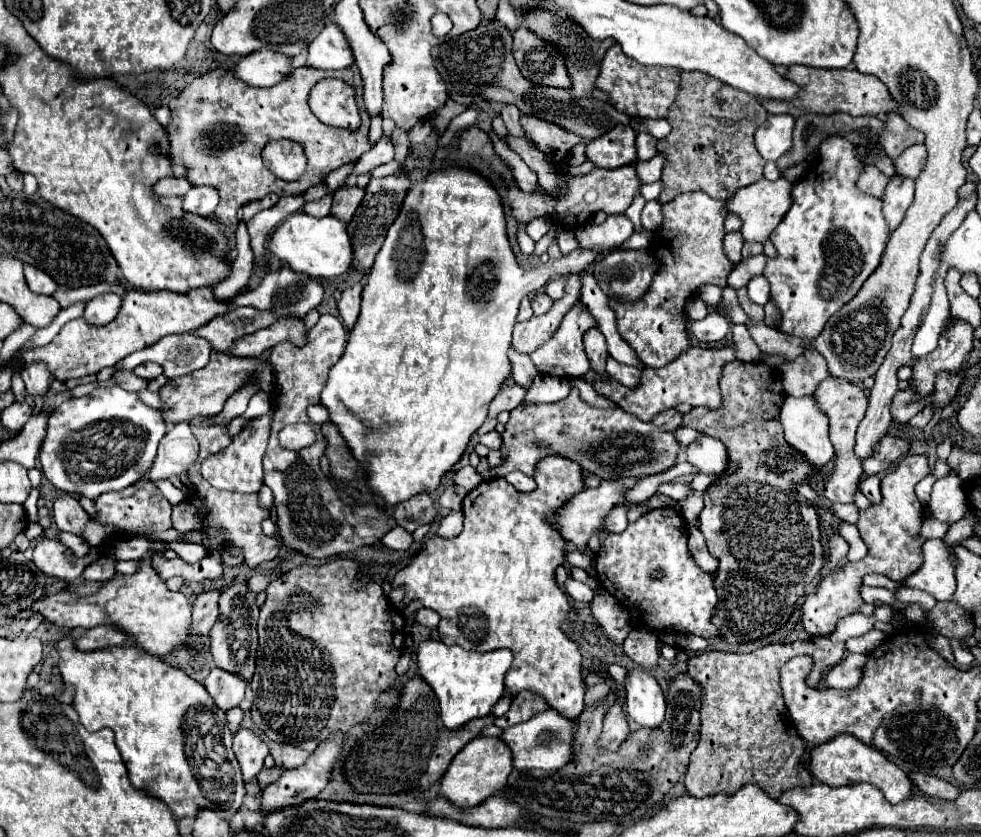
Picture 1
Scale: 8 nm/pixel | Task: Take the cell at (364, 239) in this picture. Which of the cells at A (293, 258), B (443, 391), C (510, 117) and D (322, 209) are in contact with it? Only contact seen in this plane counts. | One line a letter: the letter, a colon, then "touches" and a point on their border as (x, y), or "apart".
A: touches (351, 244)
B: touches (390, 226)
C: apart
D: apart

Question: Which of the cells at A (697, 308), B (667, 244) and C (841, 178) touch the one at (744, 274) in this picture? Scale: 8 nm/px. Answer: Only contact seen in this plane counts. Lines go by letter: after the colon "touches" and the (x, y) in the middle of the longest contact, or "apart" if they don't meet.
A: apart
B: touches (728, 274)
C: touches (764, 266)

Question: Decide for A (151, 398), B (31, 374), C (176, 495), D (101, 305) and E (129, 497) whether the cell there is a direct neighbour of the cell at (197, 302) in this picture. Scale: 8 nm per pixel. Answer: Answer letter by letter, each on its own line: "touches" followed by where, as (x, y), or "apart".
A: apart
B: touches (38, 361)
C: apart
D: touches (106, 322)
E: apart

